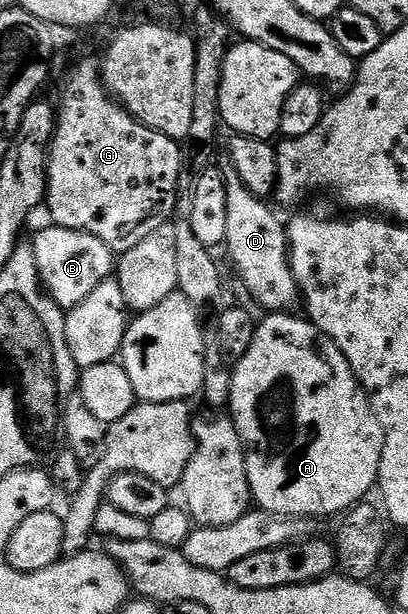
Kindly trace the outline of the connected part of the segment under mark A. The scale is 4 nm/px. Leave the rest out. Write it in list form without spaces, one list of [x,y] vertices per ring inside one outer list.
[[[292,312],[269,313],[266,321],[258,324],[255,335],[251,339],[251,347],[242,357],[236,358],[232,366],[232,379],[228,412],[231,420],[237,429],[237,434],[241,437],[241,442],[245,448],[245,462],[247,463],[247,483],[252,500],[258,510],[272,513],[275,517],[288,517],[290,519],[310,519],[309,517],[329,517],[332,513],[336,515],[344,514],[353,508],[354,505],[364,502],[369,492],[374,492],[379,475],[379,463],[383,459],[383,447],[385,446],[385,432],[375,415],[375,411],[369,402],[369,394],[365,392],[363,386],[357,382],[357,377],[353,374],[352,367],[347,363],[343,351],[331,338],[321,329],[318,329],[312,321],[304,316],[293,317]]]

